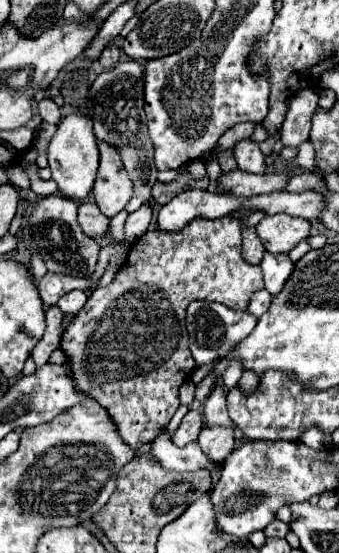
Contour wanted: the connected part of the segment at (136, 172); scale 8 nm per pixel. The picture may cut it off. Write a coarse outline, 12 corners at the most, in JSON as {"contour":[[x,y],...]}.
{"contour":[[142,63],[96,77],[82,107],[132,177],[128,213],[158,169],[144,115]]}

